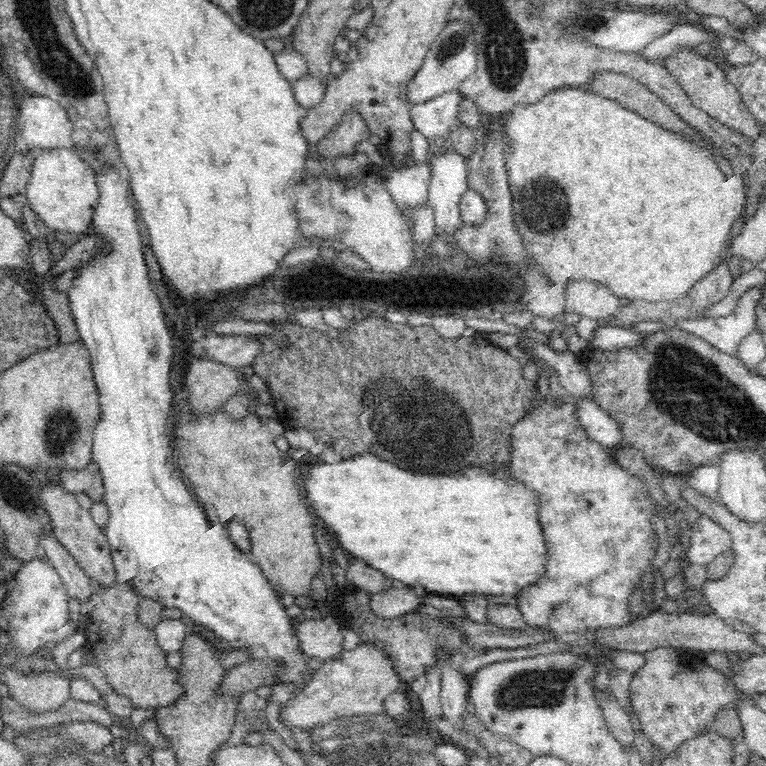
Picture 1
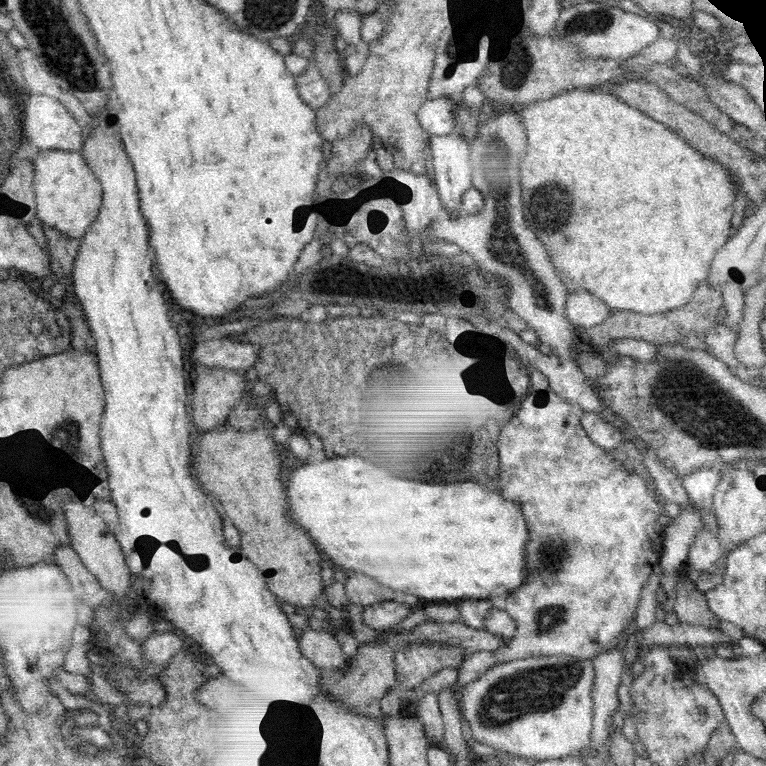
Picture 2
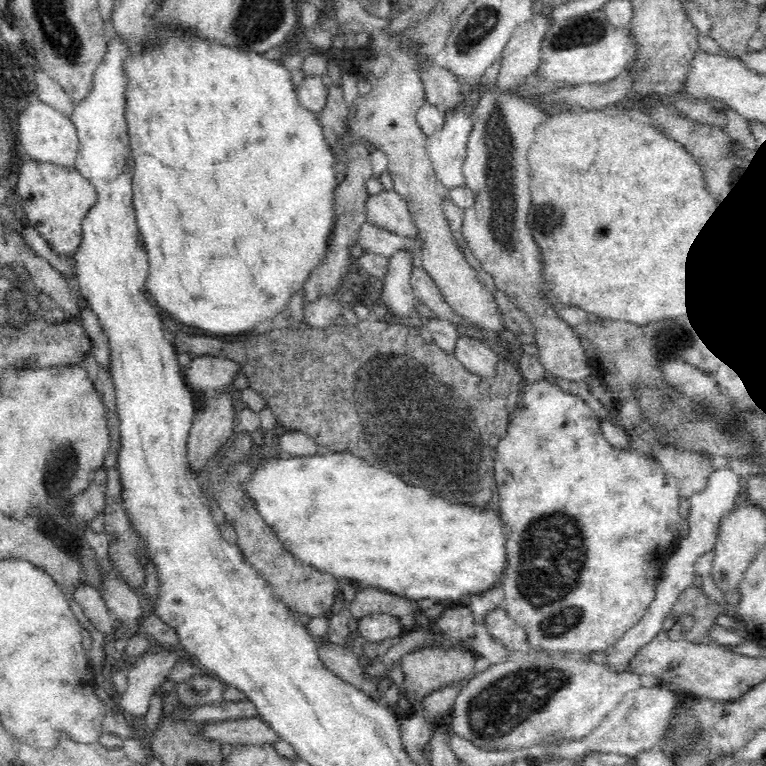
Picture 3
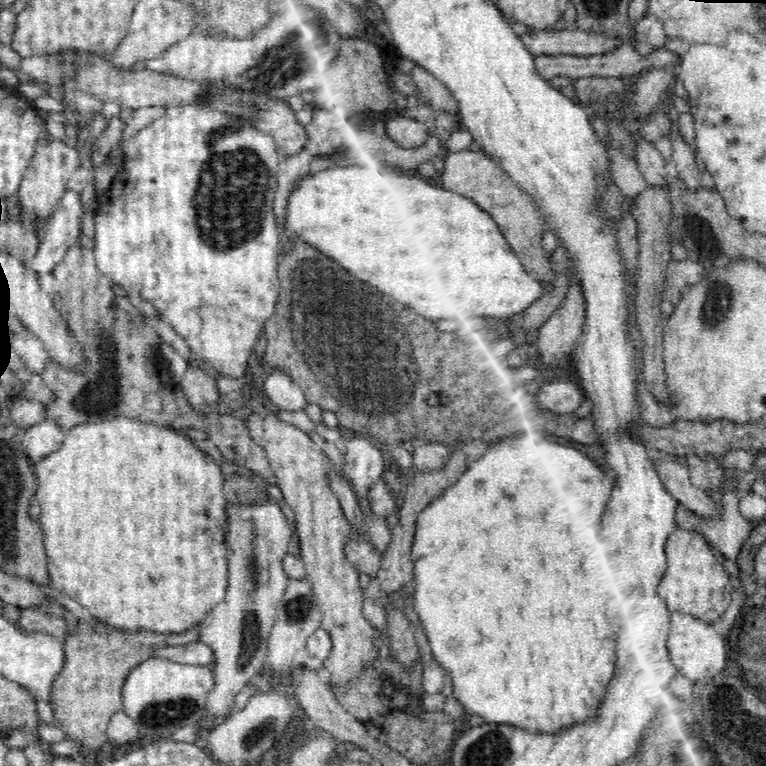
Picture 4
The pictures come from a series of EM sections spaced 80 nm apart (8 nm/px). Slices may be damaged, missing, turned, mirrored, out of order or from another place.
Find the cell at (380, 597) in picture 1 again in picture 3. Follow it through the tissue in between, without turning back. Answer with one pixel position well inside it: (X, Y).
(378, 627)

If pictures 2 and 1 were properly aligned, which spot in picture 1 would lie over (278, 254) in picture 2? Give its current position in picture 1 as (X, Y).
(271, 259)

